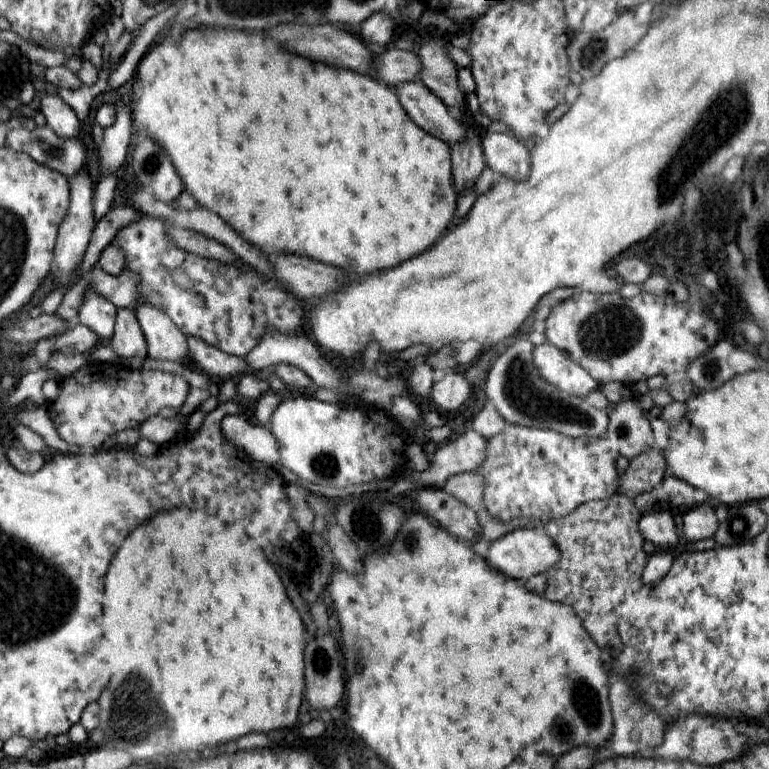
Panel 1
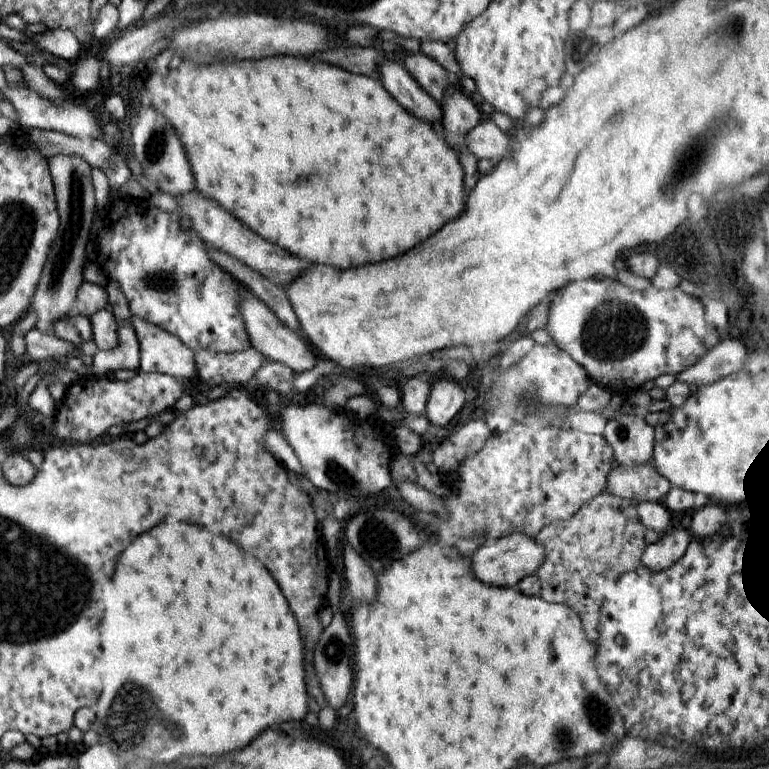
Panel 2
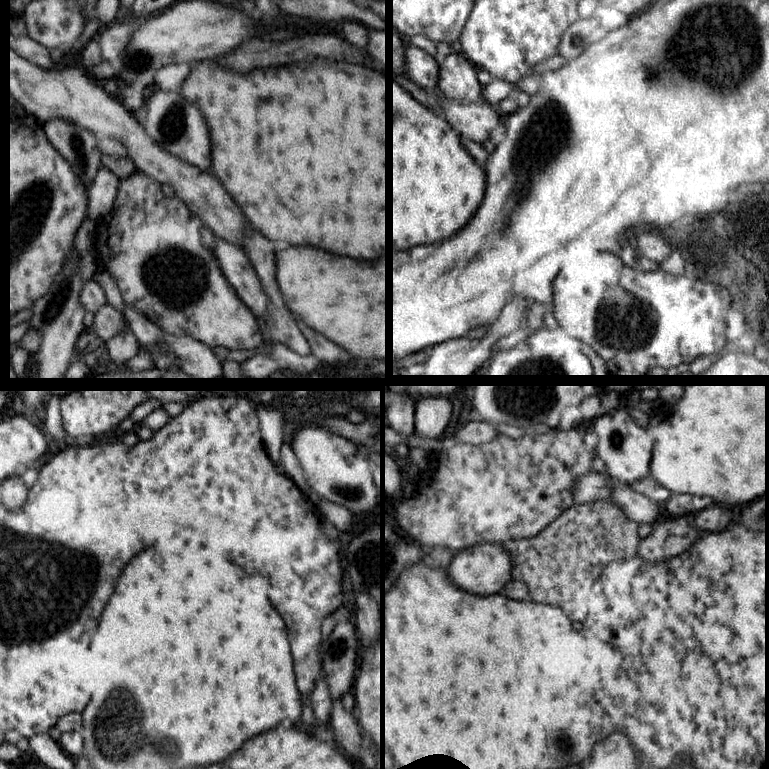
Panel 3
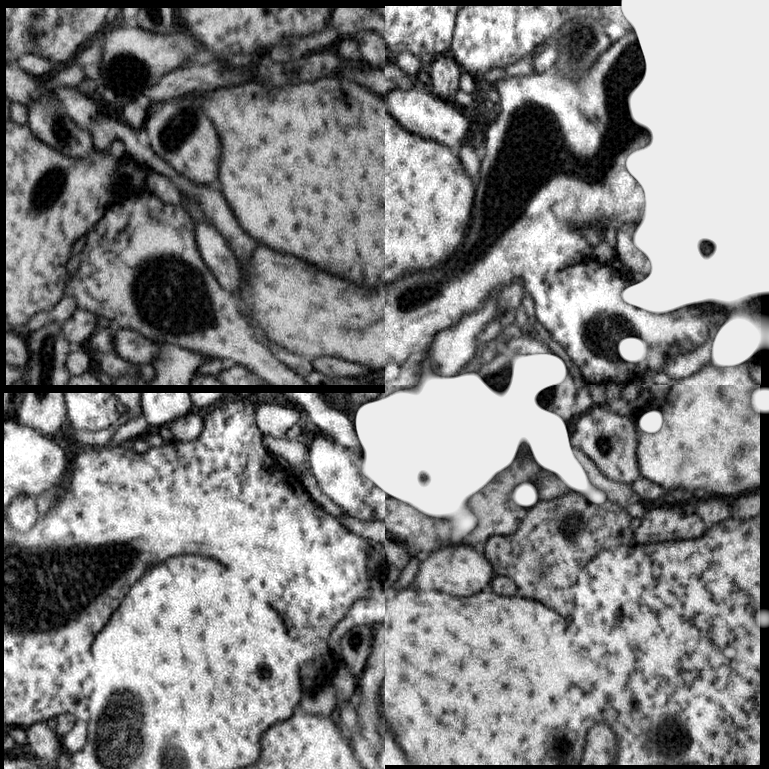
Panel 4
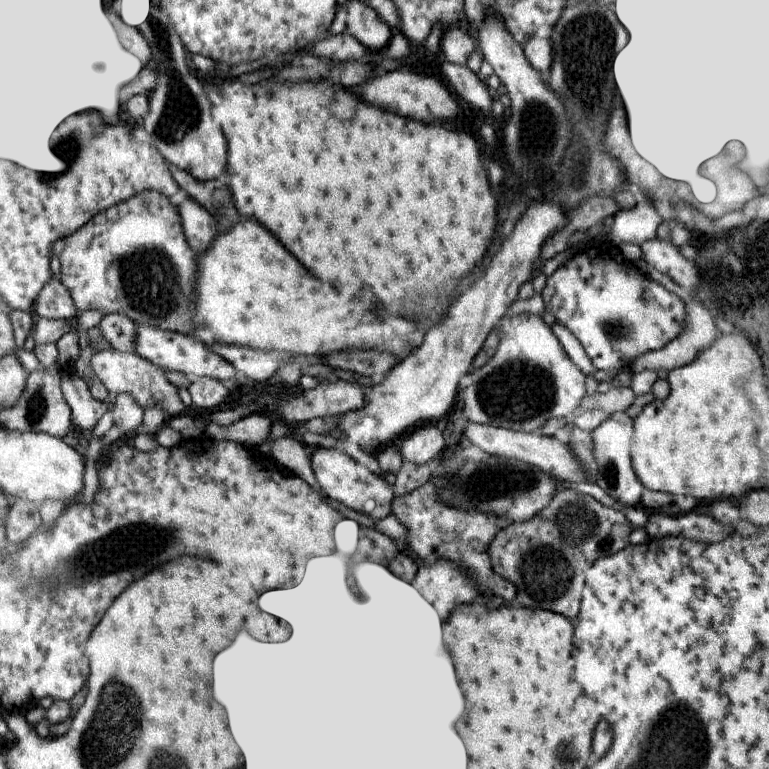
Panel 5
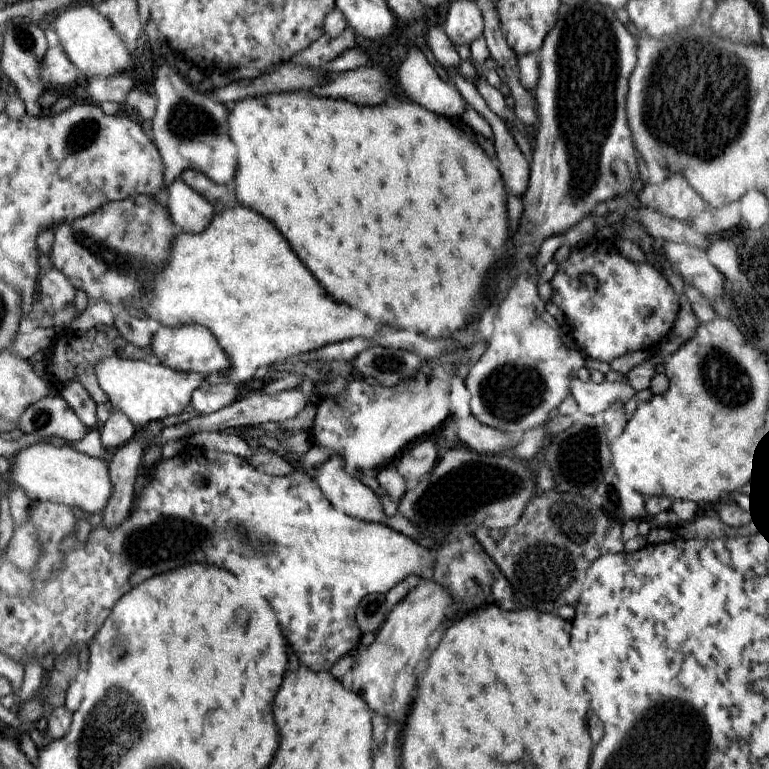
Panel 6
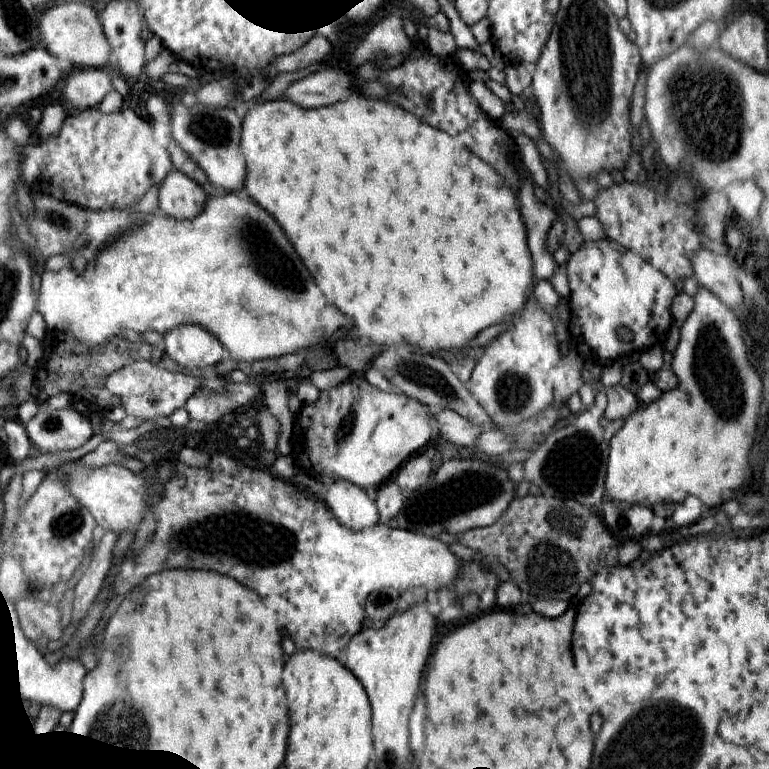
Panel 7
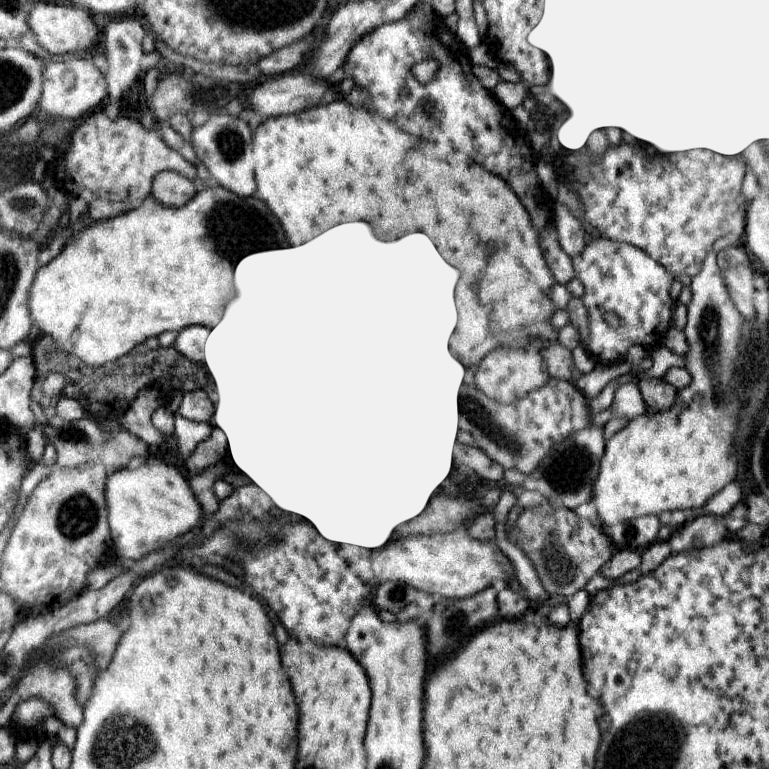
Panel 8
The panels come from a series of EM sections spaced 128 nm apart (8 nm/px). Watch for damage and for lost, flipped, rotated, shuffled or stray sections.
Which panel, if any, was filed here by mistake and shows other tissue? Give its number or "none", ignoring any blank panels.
none

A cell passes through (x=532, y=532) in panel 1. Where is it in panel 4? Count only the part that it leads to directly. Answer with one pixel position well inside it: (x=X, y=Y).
(x=467, y=567)

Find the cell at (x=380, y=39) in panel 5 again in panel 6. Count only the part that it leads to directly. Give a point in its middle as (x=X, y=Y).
(x=363, y=4)

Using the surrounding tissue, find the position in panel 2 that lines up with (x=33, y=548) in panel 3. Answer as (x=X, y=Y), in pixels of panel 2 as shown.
(x=38, y=542)

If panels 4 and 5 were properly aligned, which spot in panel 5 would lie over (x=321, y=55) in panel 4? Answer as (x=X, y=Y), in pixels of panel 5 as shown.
(x=315, y=48)

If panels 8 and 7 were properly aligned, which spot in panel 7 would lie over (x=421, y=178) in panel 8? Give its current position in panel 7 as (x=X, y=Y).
(x=421, y=178)

